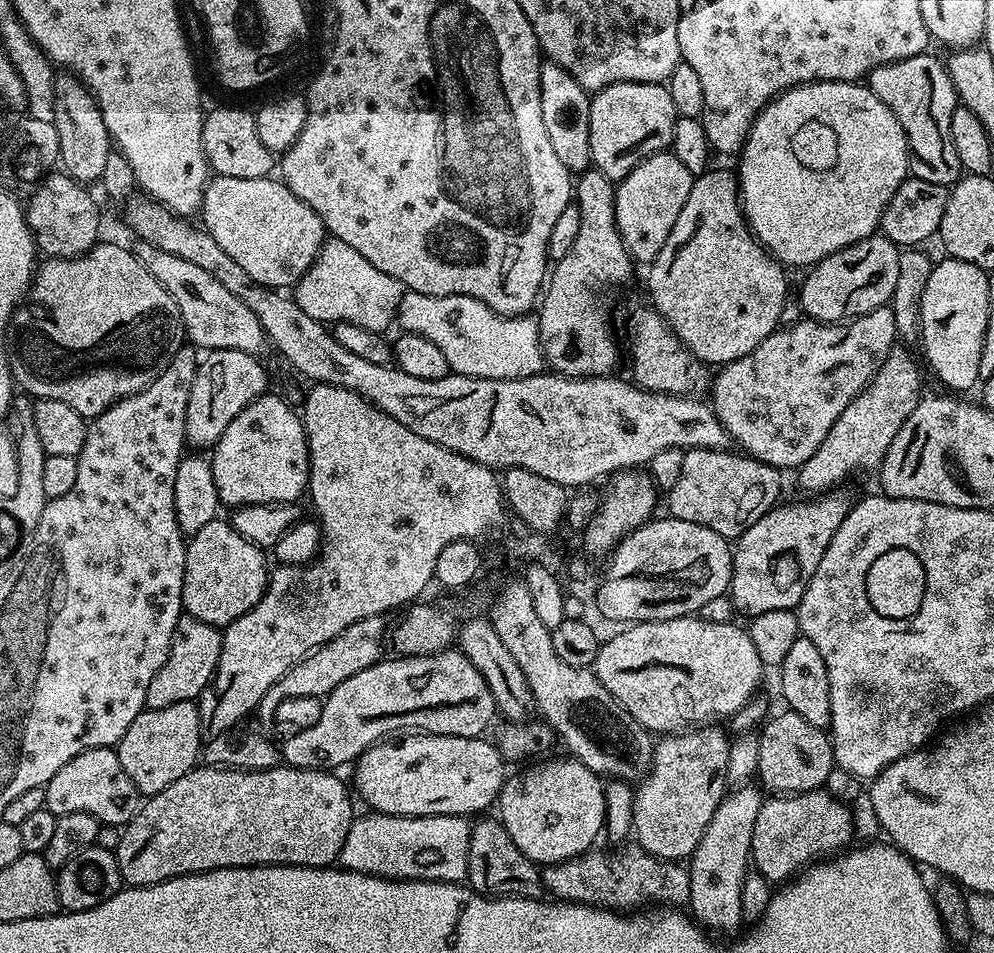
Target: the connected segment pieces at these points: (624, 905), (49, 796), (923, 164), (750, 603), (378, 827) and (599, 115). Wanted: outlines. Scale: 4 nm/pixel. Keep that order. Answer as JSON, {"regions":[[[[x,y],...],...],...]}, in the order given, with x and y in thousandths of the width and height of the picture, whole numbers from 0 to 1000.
{"regions":[[[[643,888],[625,889],[620,894],[600,894],[593,892],[584,898],[565,903],[563,907],[553,907],[546,912],[545,922],[548,933],[556,936],[558,943],[573,949],[596,949],[600,953],[617,955],[640,955],[643,949],[648,951],[688,951],[694,942],[694,921],[691,910],[687,906],[675,902],[663,902],[658,896]]],[[[116,784],[92,785],[66,800],[54,816],[43,826],[44,847],[56,856],[66,854],[91,854],[102,865],[128,867],[143,847],[143,836],[139,825],[131,821],[131,812],[123,808],[123,800],[119,800]]],[[[931,57],[889,67],[871,81],[871,90],[893,112],[895,120],[903,124],[916,163],[921,165],[915,172],[916,184],[937,193],[961,193],[968,184],[968,177],[956,145],[956,124],[960,124],[964,102],[951,64]]],[[[838,514],[822,519],[820,523],[809,523],[806,529],[793,529],[776,533],[755,556],[739,563],[736,575],[736,612],[734,624],[741,643],[756,648],[763,644],[771,644],[771,640],[800,639],[805,633],[807,623],[819,607],[819,598],[823,598],[823,590],[827,590],[827,581],[831,581],[831,573],[835,573],[835,565],[847,552],[851,539],[856,535],[858,526],[853,525],[849,514]]],[[[381,854],[359,855],[352,867],[352,875],[348,875],[348,884],[344,884],[344,892],[340,899],[341,910],[350,911],[354,915],[363,915],[373,919],[389,919],[391,923],[440,923],[450,928],[461,928],[471,922],[473,909],[473,875],[475,865],[466,856],[383,856]]],[[[622,86],[595,102],[594,162],[596,175],[617,191],[629,189],[638,177],[676,150],[680,131],[678,103],[668,88]]]]}

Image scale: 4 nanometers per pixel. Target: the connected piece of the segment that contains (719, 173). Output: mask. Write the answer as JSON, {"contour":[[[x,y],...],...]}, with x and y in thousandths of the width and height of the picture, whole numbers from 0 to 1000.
{"contour":[[[717,175],[715,178],[708,180],[706,184],[697,188],[694,195],[694,208],[690,209],[690,216],[686,216],[686,225],[682,225],[682,233],[678,233],[678,237],[674,241],[674,246],[670,250],[670,254],[666,258],[666,262],[662,262],[662,267],[654,274],[656,281],[652,285],[652,306],[656,310],[654,315],[655,322],[660,324],[661,329],[672,339],[678,346],[678,350],[685,357],[696,373],[709,384],[727,384],[738,380],[742,376],[746,376],[751,371],[755,371],[755,367],[759,367],[759,363],[763,363],[770,355],[780,348],[785,340],[785,331],[787,329],[789,318],[795,313],[793,306],[793,294],[789,291],[791,286],[790,278],[780,273],[772,262],[758,248],[757,242],[753,239],[753,234],[748,232],[748,220],[744,217],[742,209],[742,189],[739,184],[736,185],[728,176]]]}

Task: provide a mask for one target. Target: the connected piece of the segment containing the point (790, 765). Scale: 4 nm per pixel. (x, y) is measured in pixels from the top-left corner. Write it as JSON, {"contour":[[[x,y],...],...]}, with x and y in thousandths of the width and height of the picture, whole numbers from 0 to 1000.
{"contour":[[[789,745],[786,751],[778,750],[764,765],[763,818],[777,833],[819,831],[830,826],[833,813],[839,810],[837,778],[834,769],[823,762],[815,762],[802,747]]]}

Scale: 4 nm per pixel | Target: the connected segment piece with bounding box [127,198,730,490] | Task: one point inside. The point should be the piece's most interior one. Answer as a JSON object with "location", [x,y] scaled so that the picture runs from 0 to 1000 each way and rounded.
{"location":[577,452]}

